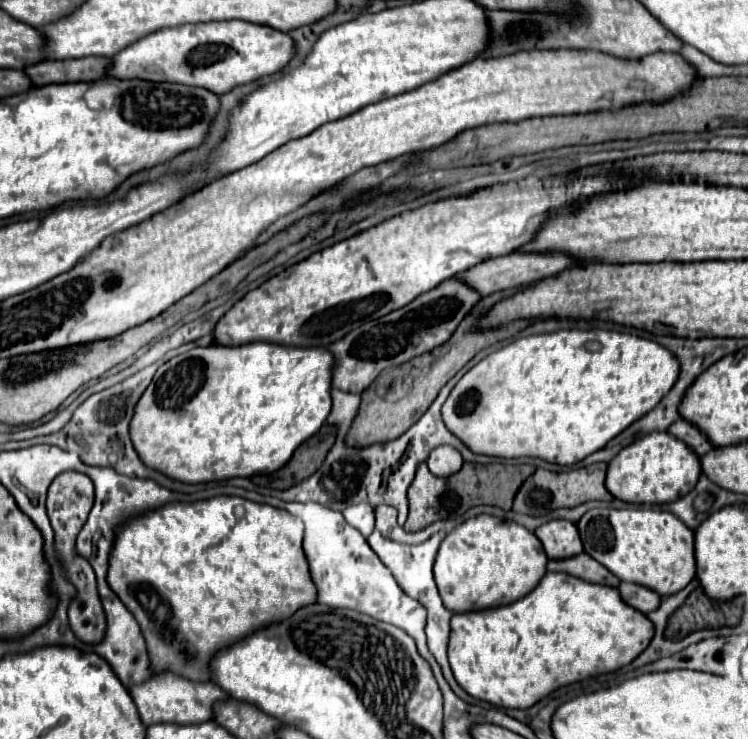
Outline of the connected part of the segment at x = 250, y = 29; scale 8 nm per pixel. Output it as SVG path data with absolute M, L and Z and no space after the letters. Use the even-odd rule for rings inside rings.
M244 20L186 24L164 28L130 44L112 58L108 76L144 78L152 82L178 82L226 94L236 86L280 72L294 56L294 40L270 26Z

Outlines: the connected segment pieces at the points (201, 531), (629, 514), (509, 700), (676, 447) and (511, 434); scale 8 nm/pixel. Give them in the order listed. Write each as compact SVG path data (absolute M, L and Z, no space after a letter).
M216 496L216 498L200 500L194 504L180 504L180 502L166 504L164 508L148 512L144 518L134 518L132 522L126 522L124 526L120 526L118 534L116 534L112 556L110 556L108 584L118 594L118 598L124 602L124 606L138 620L142 638L146 640L146 650L148 650L154 674L168 670L168 672L176 672L178 676L184 676L186 680L210 682L210 662L216 656L216 652L236 644L238 640L244 640L246 636L250 636L252 632L258 632L260 628L266 628L270 624L282 622L284 618L290 618L298 608L314 604L316 602L316 586L312 582L308 560L304 556L303 538L304 527L286 510L272 508L268 504L256 504L256 502L250 502L244 498L230 498L230 496Z
M592 508L576 526L586 554L606 566L622 582L634 582L658 592L660 596L670 596L686 588L696 574L694 532L670 512Z
M548 572L540 584L534 588L534 592L530 592L528 596L508 604L508 606L500 606L500 608L490 608L490 610L478 610L478 612L464 612L464 614L454 614L452 616L452 634L450 634L450 644L448 644L448 658L450 658L450 666L454 672L456 682L474 698L490 702L494 706L500 708L530 708L536 702L540 702L544 696L548 696L550 692L574 684L574 682L582 682L586 678L592 676L600 676L600 674L608 674L614 672L626 664L630 664L636 656L640 656L650 640L654 636L654 624L648 620L648 616L644 616L642 612L636 612L636 608L628 608L628 604L624 604L620 600L620 594L616 588L600 588L600 584L588 584L584 580L574 580L568 574L560 574L560 572Z
M652 432L622 448L608 462L606 488L614 498L628 504L666 504L686 496L696 486L700 474L700 458L692 456L686 444L680 444L668 432Z
M560 330L520 338L468 370L442 406L442 420L470 452L498 458L540 458L570 466L604 448L628 424L650 412L678 376L676 358L660 344L610 330Z

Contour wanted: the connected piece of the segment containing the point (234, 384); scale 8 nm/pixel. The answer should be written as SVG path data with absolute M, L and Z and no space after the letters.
M252 342L236 348L192 348L158 368L136 404L130 424L130 440L148 468L186 484L272 474L280 470L290 460L292 452L324 424L332 406L330 386L332 354L326 348L294 348L270 342Z

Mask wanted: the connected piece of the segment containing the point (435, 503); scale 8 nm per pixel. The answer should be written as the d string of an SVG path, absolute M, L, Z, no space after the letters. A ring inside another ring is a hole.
M420 464L416 472L416 480L408 488L408 502L410 502L410 514L404 524L406 532L418 532L426 526L446 520L446 518L458 518L472 506L498 506L502 510L512 508L512 500L520 488L520 484L534 472L532 466L508 466L508 464L464 464L460 472L448 478L436 478L430 474L426 464Z

